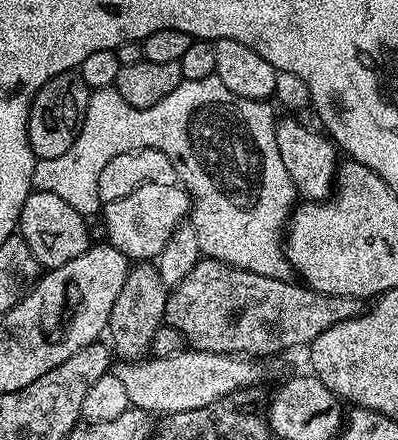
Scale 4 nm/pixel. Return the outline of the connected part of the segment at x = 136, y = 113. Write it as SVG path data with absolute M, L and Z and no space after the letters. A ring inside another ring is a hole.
M216 78L200 82L183 80L176 90L172 90L172 94L168 94L168 98L164 98L164 102L156 102L156 106L151 108L137 108L124 102L122 95L113 87L91 91L78 137L58 158L39 159L35 163L34 188L58 195L81 216L90 218L104 204L99 193L100 172L104 166L116 155L141 148L155 148L171 159L182 187L190 193L192 223L200 238L203 257L223 260L226 264L256 274L285 277L288 265L284 233L296 204L296 193L284 166L284 158L280 158L280 146L276 146L278 125L270 106L264 100L249 100L232 94L232 90Z

